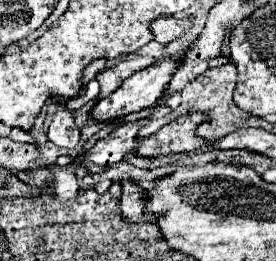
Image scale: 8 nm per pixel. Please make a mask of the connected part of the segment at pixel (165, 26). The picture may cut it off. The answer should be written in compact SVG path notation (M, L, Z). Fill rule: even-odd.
M160 16L152 22L152 36L156 42L160 44L168 44L172 42L174 38L182 36L186 30L190 28L190 18L184 18L184 20L176 20L172 16Z

